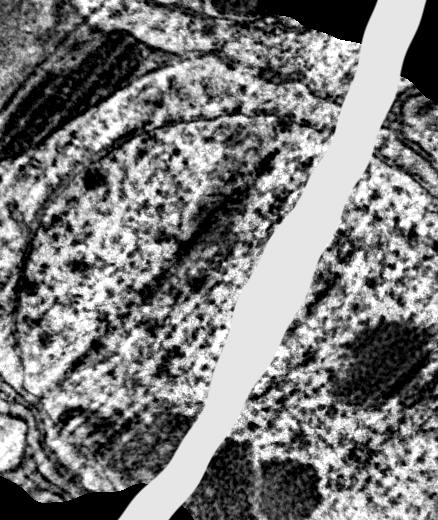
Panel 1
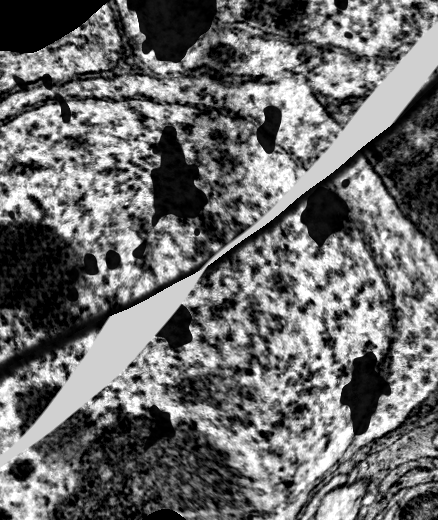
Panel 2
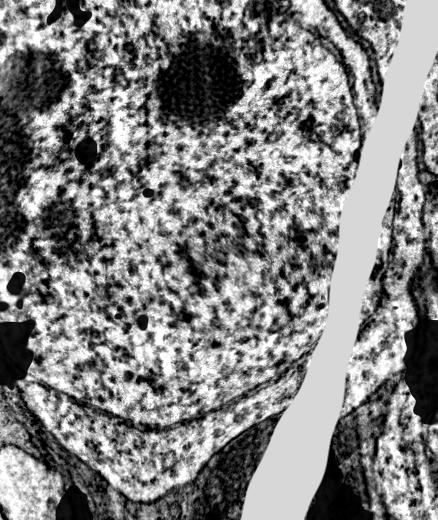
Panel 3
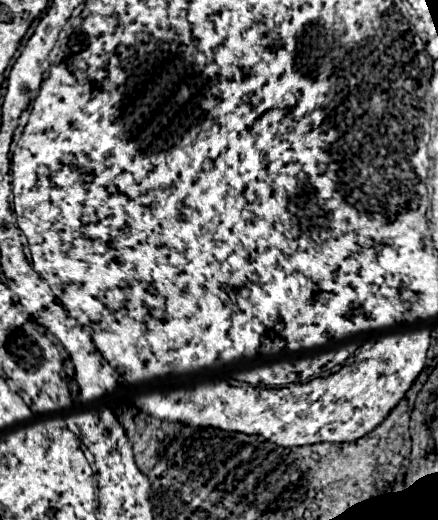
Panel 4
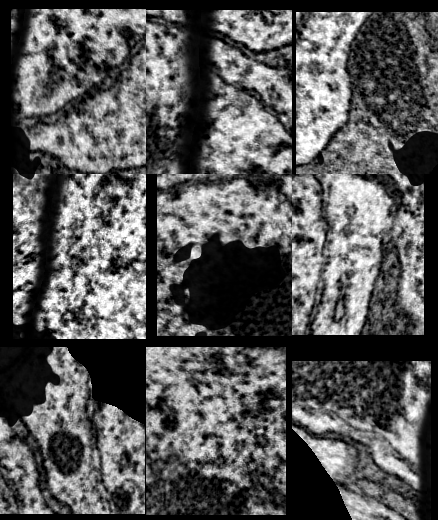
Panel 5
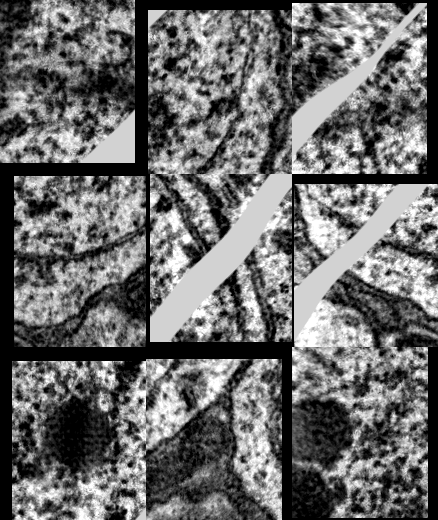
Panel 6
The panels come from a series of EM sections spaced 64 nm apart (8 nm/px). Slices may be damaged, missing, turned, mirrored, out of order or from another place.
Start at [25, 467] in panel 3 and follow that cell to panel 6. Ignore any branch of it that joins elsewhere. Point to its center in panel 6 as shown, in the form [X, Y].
[331, 341]

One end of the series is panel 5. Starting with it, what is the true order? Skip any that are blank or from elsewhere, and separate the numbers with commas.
5, 4, 3, 2, 1, 6

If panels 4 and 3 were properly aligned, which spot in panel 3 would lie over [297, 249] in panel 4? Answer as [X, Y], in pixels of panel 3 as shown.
[95, 257]

